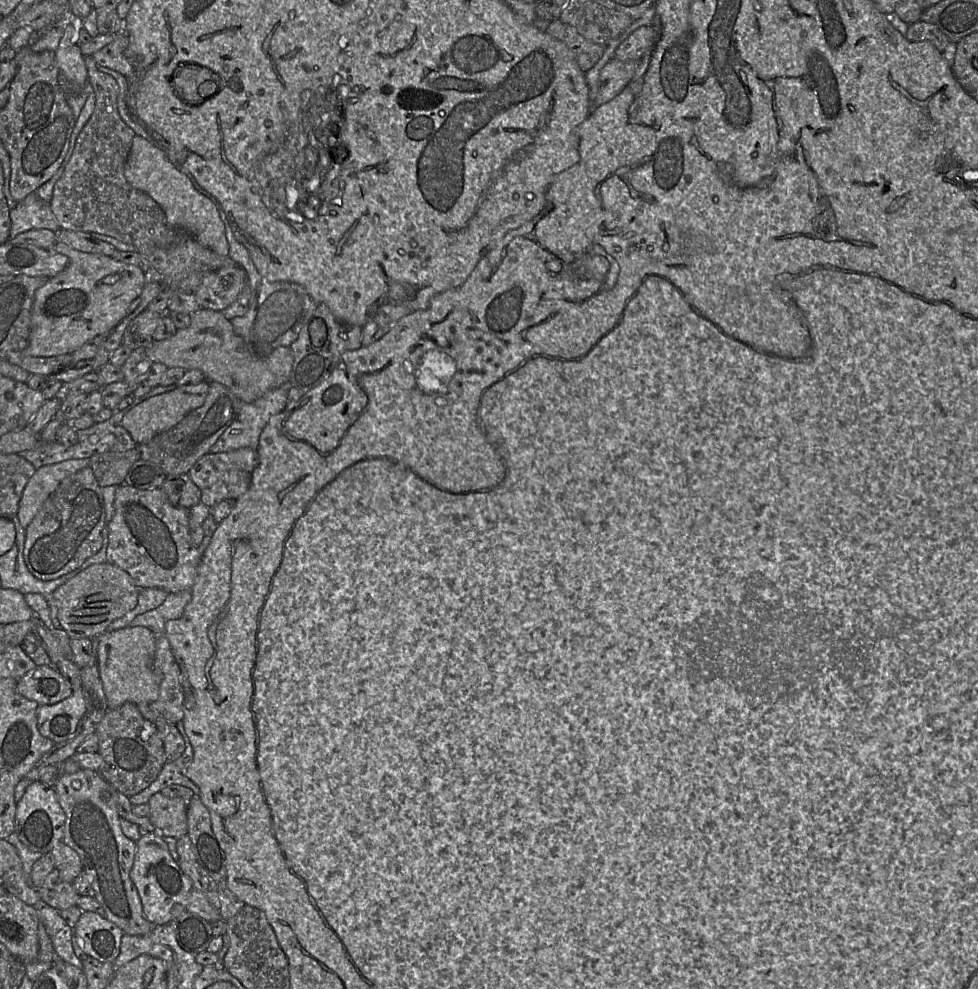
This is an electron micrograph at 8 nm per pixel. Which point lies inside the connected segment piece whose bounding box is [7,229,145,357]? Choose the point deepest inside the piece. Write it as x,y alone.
88,298

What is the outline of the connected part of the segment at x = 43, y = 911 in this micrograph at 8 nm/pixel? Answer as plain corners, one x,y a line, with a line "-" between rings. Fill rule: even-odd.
39,900
34,906
40,922
44,925
58,959
82,969
83,963
73,950
73,928
60,916
59,910

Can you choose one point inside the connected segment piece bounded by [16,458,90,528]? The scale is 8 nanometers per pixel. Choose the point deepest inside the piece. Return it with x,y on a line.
43,483

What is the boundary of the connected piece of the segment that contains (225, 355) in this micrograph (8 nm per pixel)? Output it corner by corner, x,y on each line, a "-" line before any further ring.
200,308
190,315
189,327
177,329
172,337
154,341
147,347
147,355
153,363
162,363
168,368
180,367
186,371
200,370
205,380
223,384
245,403
254,402
274,388
288,385
293,366
290,347
280,346
261,356
245,345
221,311

